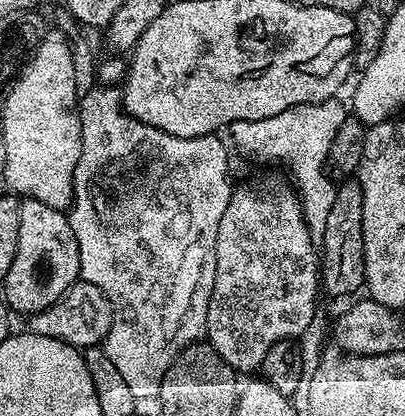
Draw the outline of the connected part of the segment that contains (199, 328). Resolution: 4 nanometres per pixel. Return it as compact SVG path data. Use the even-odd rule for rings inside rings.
M95 85L79 99L81 152L79 153L79 165L75 165L75 177L73 178L73 205L68 208L67 214L71 229L75 233L75 241L79 245L80 278L86 283L95 285L109 299L111 318L109 332L103 344L107 357L111 357L115 369L119 369L123 381L127 381L131 393L137 400L156 400L161 394L161 382L169 366L177 360L177 356L190 341L200 340L206 334L207 309L215 285L215 261L217 260L215 241L219 237L219 221L235 190L235 183L229 180L229 153L231 154L231 151L226 140L217 139L221 137L216 134L175 137L171 133L163 133L163 129L147 125L126 112L125 100L118 88L116 91L113 87L101 86Z

